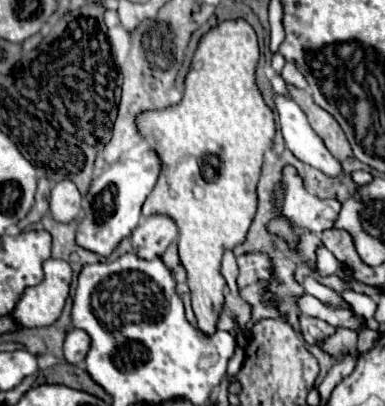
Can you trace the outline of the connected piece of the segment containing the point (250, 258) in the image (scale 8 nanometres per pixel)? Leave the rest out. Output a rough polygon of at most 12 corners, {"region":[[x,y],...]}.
{"region":[[268,253],[238,257],[238,287],[272,277]]}

